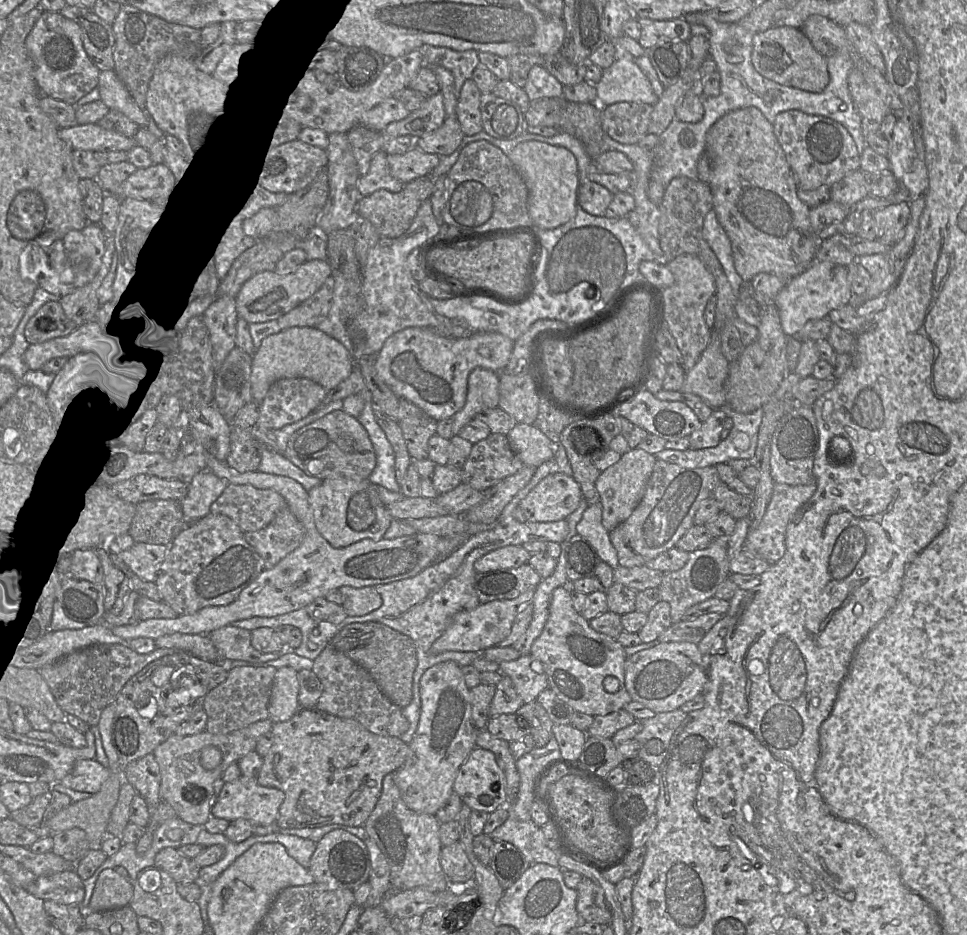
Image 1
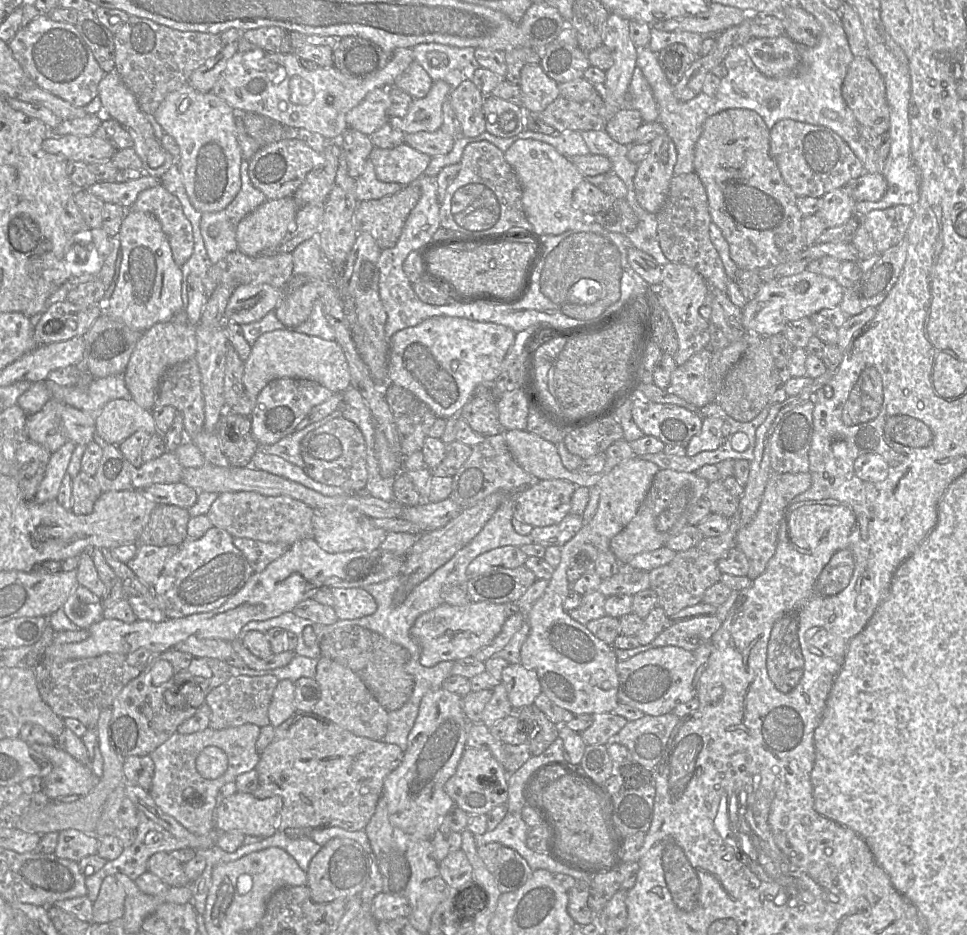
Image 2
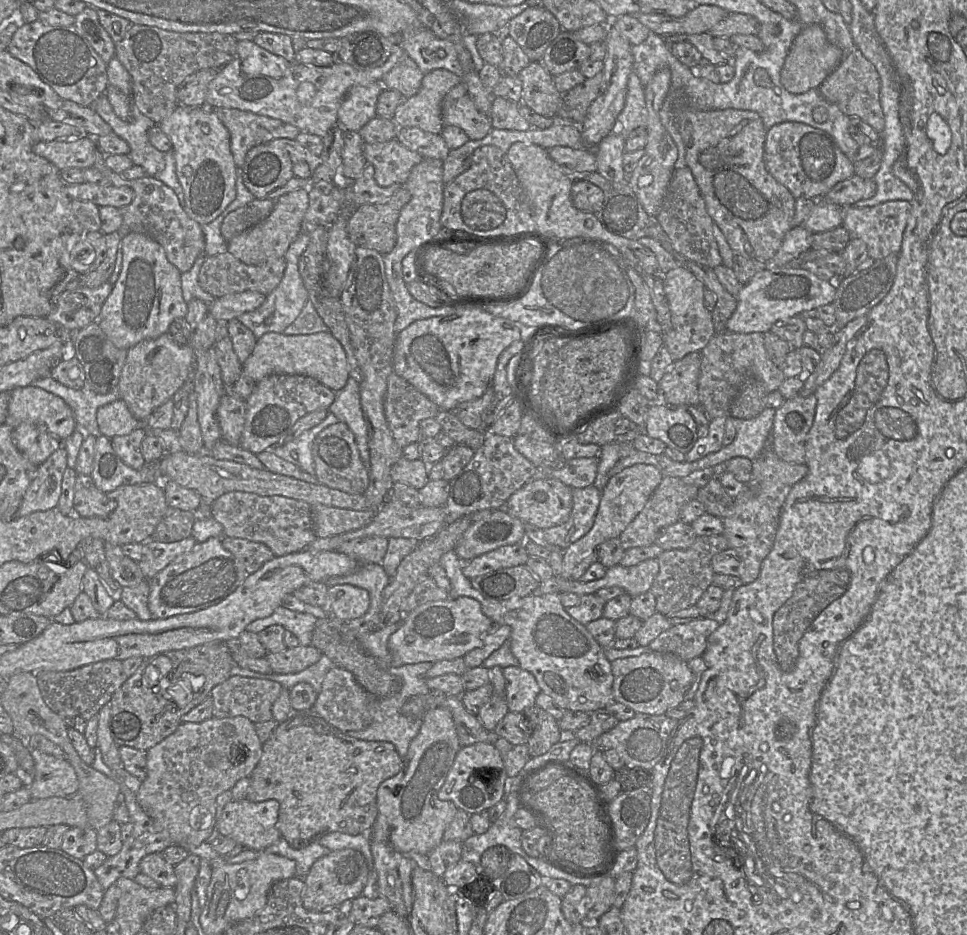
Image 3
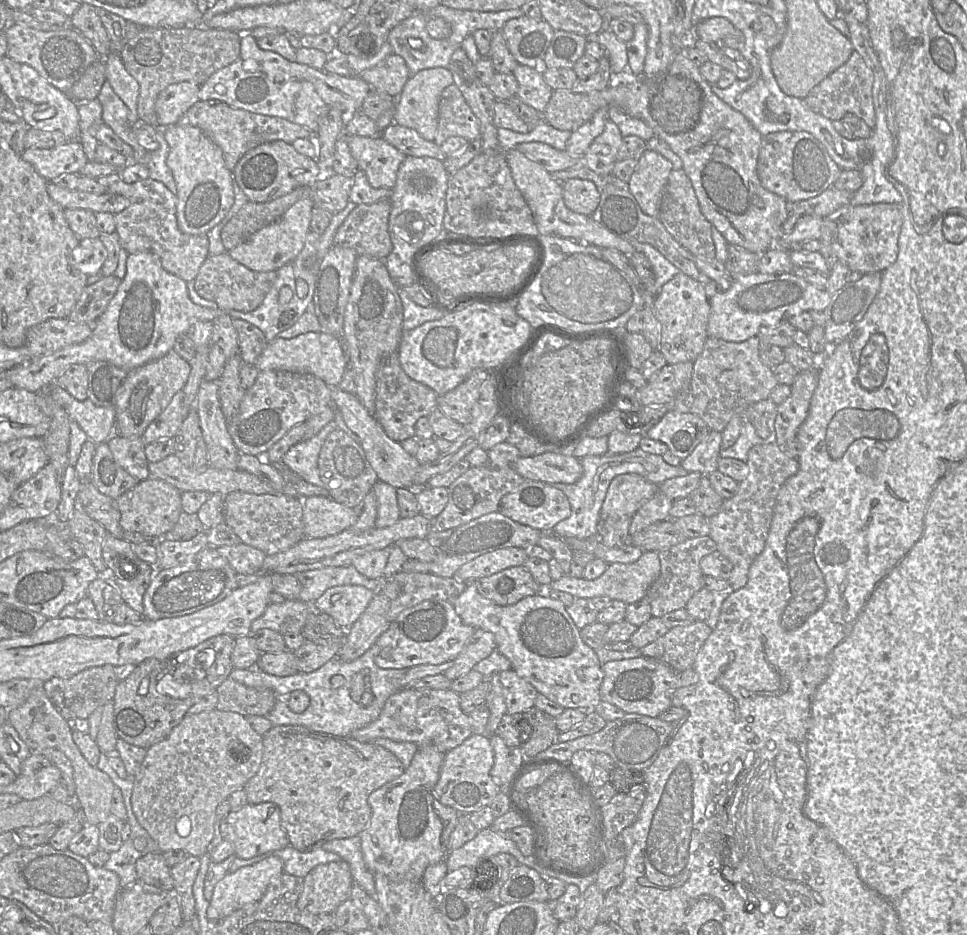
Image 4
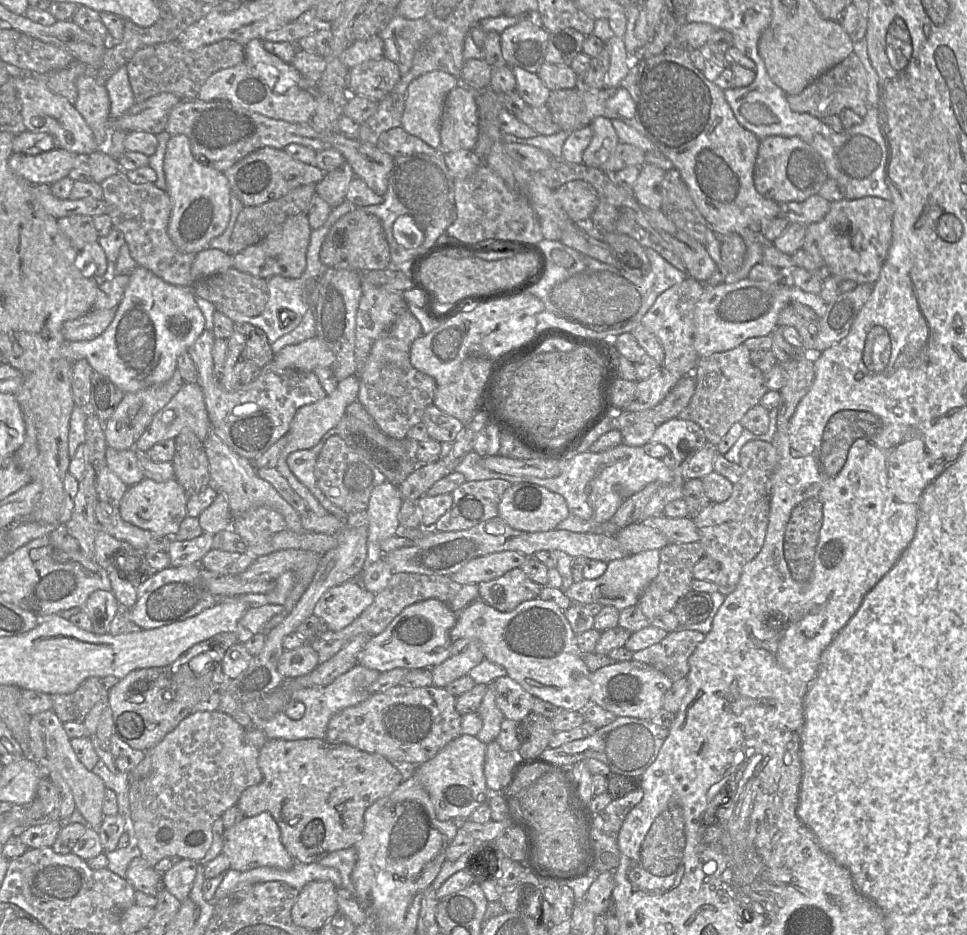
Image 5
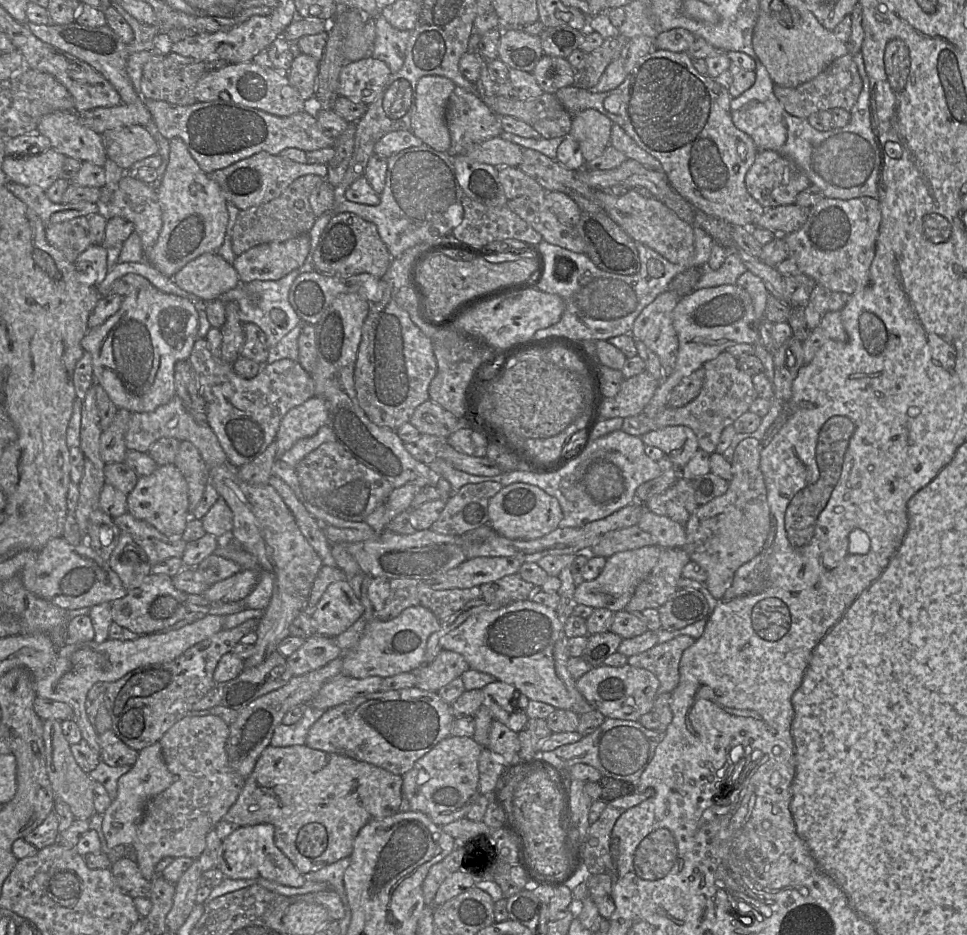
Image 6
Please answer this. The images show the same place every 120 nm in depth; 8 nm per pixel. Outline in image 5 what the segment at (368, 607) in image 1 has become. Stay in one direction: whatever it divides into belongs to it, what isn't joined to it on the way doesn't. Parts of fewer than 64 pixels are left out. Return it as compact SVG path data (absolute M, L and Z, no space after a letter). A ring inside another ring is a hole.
M347 581L327 590L317 602L313 614L326 622L330 632L336 632L358 618L372 604L374 598L375 594L372 592L359 587L354 581Z

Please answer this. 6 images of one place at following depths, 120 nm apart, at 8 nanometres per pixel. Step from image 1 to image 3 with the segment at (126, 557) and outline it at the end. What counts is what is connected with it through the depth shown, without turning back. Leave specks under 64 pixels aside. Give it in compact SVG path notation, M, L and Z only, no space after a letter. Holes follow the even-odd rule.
M193 536L172 543L148 540L143 543L139 568L146 580L152 579L179 555L190 551L197 543Z

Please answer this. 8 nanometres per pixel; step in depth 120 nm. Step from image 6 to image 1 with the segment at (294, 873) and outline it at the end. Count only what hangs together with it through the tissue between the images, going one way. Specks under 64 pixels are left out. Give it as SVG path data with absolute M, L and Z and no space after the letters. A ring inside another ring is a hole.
M240 776L234 782L225 783L211 808L211 816L229 822L245 819L254 826L272 828L277 820L284 793L276 788L258 784L256 778Z

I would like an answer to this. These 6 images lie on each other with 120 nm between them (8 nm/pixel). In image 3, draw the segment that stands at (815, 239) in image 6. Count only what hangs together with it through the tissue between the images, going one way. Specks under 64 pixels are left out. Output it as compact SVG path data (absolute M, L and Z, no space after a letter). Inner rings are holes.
M902 200L888 201L861 209L849 206L843 208L842 226L848 231L851 239L859 239L867 245L871 259L881 260L900 252L910 212L911 203Z

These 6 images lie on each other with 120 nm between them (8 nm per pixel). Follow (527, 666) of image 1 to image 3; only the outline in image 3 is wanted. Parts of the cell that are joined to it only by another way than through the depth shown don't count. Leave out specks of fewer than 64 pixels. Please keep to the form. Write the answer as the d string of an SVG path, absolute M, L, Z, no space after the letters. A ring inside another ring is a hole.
M518 666L503 668L505 699L509 712L523 712L535 704L541 689L532 673Z

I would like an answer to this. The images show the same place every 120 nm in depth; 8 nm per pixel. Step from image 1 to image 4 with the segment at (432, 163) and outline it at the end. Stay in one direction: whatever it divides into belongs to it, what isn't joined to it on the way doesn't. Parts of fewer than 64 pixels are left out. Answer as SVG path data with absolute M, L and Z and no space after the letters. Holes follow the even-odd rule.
M347 136L347 142L358 169L366 174L373 188L393 189L395 187L398 170L407 157L404 153L382 137Z

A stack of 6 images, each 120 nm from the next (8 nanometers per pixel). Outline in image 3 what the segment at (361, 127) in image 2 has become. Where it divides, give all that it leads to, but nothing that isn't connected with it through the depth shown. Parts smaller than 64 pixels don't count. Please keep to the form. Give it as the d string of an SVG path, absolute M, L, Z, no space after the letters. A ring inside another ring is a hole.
M381 82L352 87L338 110L338 123L344 130L358 132L376 116L376 104L381 91Z

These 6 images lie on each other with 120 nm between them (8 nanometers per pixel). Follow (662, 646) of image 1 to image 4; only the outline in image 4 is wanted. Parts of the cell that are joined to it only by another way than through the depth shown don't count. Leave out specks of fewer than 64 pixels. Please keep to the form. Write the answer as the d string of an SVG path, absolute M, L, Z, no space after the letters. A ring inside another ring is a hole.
M644 656L610 661L602 665L602 670L601 700L619 707L625 713L658 717L672 706L672 696L681 687L680 673L660 661Z

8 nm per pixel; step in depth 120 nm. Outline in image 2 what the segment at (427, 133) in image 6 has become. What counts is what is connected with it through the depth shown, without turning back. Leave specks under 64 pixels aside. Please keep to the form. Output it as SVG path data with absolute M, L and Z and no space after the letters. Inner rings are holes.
M435 81L424 98L413 99L404 117L389 118L390 125L405 134L441 129L443 103L449 98L451 91L452 88L446 82Z

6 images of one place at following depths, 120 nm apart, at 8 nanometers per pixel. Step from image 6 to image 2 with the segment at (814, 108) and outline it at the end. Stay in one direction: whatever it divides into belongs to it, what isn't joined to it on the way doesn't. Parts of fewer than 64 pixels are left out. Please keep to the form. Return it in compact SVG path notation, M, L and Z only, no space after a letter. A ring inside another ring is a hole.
M854 57L842 82L842 97L860 125L881 135L889 130L884 80L867 57Z

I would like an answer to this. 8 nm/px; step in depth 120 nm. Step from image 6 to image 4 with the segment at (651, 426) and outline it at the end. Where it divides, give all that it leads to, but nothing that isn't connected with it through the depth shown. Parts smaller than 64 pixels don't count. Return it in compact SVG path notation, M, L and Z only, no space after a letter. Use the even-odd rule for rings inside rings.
M757 336L743 342L708 337L693 362L690 380L693 404L690 412L698 415L710 430L722 432L732 417L744 415L751 405L769 398L778 385L772 369L760 360L759 344Z

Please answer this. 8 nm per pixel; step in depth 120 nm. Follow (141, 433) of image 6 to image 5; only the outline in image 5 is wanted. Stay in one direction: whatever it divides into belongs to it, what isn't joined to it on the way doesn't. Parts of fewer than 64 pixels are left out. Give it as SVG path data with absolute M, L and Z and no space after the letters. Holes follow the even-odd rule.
M184 383L171 400L154 415L151 424L137 440L134 449L138 453L146 453L161 441L175 439L184 429L193 431L201 442L204 442L212 431L203 391L198 383Z

